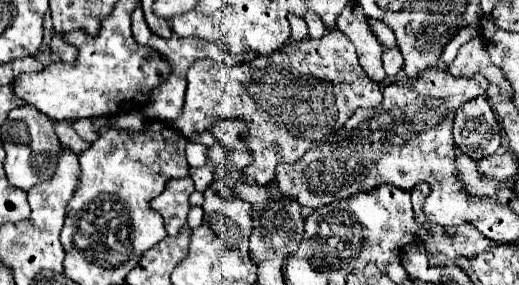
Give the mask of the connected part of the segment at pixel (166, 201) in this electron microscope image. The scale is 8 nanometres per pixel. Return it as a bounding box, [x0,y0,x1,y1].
[151,178,193,236]

